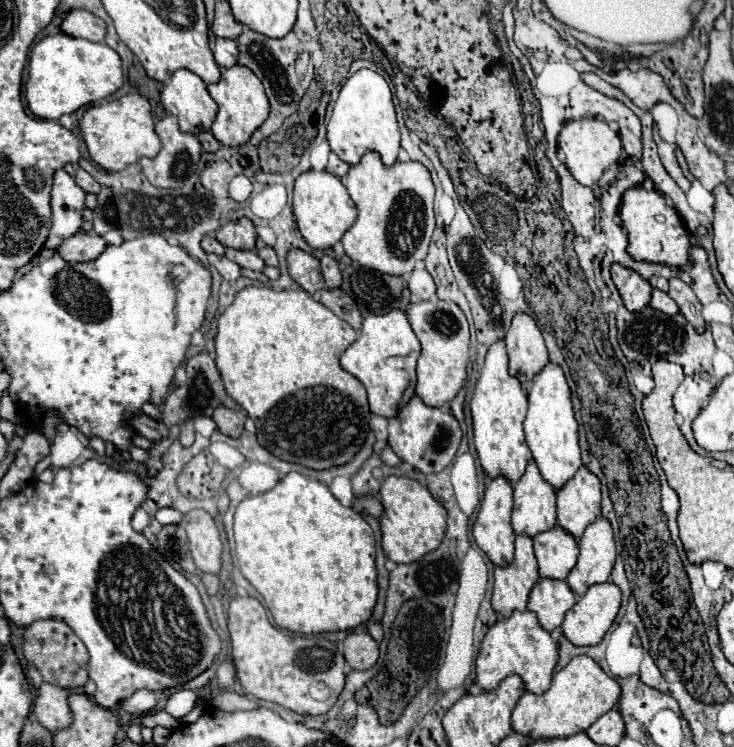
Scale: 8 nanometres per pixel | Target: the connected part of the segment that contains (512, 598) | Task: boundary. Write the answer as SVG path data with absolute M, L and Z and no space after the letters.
M518 534L514 560L504 568L494 566L492 606L496 608L496 612L508 618L514 610L526 610L528 594L538 578L540 574L532 550L532 538Z

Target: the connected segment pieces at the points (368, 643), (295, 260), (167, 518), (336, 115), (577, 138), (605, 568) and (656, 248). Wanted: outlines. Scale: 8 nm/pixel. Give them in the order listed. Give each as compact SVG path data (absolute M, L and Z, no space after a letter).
M352 632L344 640L344 658L354 670L366 670L378 660L378 642L368 632Z
M290 250L288 252L288 272L290 276L310 294L314 294L316 290L322 290L324 278L320 272L320 260L304 250Z
M160 508L160 512L156 512L154 518L156 518L162 526L168 526L168 524L180 524L182 518L184 518L184 514L178 512L178 510L174 510L174 508Z
M362 68L354 72L342 86L328 124L328 142L332 152L348 164L358 164L368 150L380 152L384 164L394 164L400 148L400 128L396 122L392 90L388 82L374 70Z
M582 118L582 120L570 120L564 130L560 132L558 138L558 146L560 150L566 154L566 166L572 172L572 176L584 184L584 186L592 186L594 182L598 182L602 178L602 174L620 158L622 152L622 142L618 132L610 130L610 126L604 120L598 118Z
M600 516L596 522L586 526L580 538L580 556L576 566L568 574L568 586L582 596L592 584L608 580L616 560L612 524Z
M634 186L624 192L624 200L620 206L620 218L624 228L628 230L628 254L634 260L660 262L668 266L684 266L690 260L690 232L684 228L678 212L668 204L662 192L646 190L642 186Z

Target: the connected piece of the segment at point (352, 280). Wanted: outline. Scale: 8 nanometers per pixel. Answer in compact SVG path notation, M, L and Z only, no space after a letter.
M352 262L342 268L342 278L342 288L356 300L362 316L390 312L392 308L406 310L410 304L410 292L402 276L382 274Z

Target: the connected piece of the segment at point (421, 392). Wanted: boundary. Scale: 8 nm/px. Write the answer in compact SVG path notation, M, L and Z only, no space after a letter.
M426 300L412 304L408 308L408 320L422 344L422 354L416 366L416 376L418 376L416 394L428 406L444 408L466 382L466 362L468 362L468 344L470 344L466 316L454 302Z

